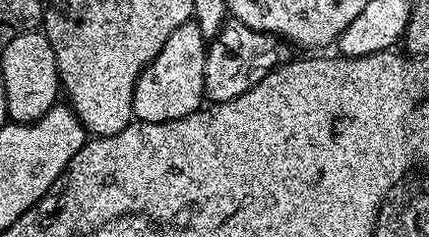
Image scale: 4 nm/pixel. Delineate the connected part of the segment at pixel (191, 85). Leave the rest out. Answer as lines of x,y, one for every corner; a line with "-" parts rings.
184,22
163,44
163,48
137,77
133,89
133,117
139,122
170,122
202,109
205,98
203,68
207,53
207,40
197,23

